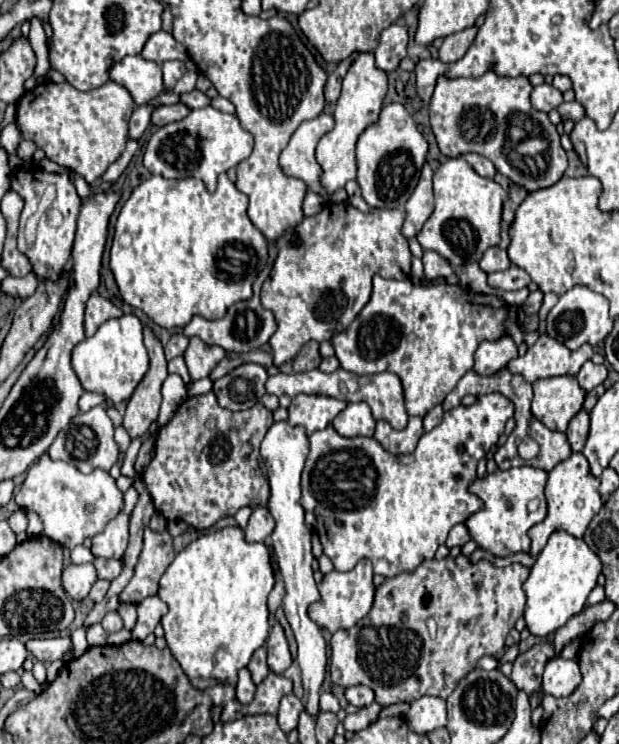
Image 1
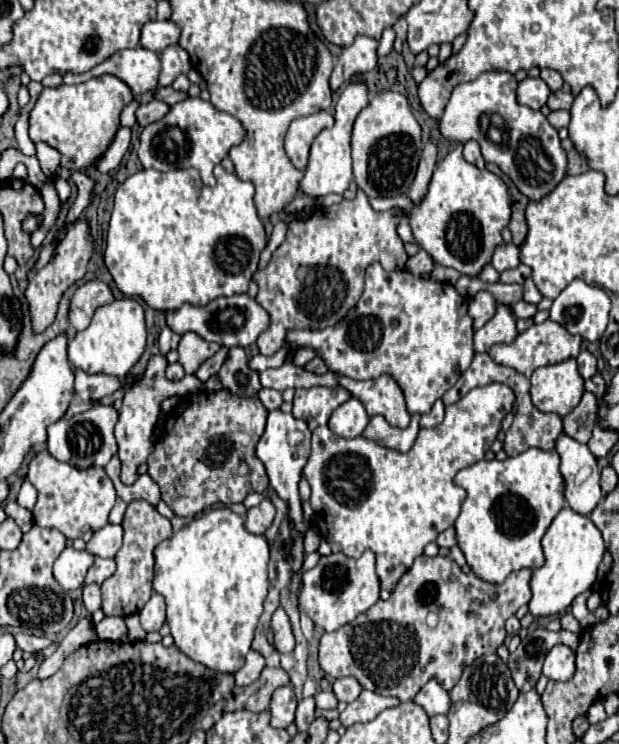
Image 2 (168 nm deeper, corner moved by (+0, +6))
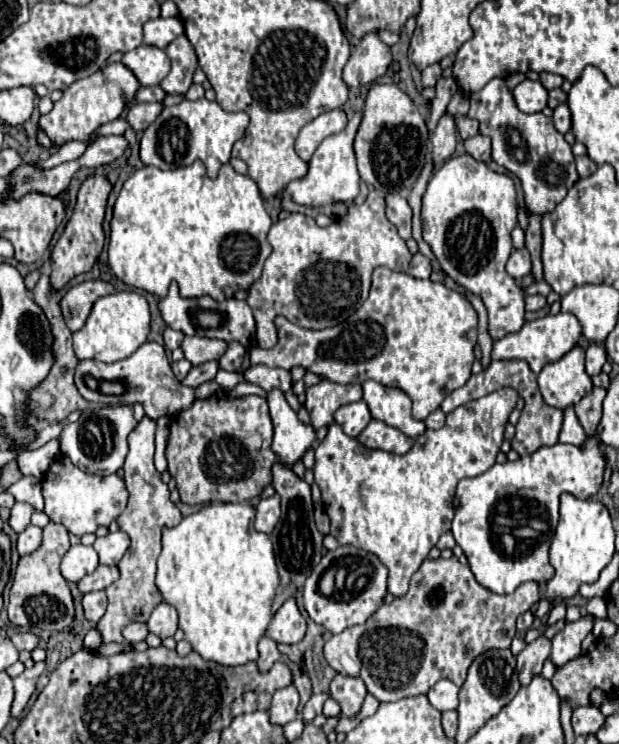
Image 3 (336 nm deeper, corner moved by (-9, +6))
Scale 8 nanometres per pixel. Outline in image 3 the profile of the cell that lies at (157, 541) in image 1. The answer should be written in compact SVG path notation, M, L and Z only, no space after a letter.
M144 417L136 429L128 435L128 445L130 453L124 461L124 481L128 487L128 505L116 519L120 529L128 533L132 539L128 551L120 559L120 579L114 581L106 593L108 593L108 609L102 615L102 619L96 623L98 631L102 633L104 643L116 641L124 643L122 629L124 625L132 621L148 621L152 609L162 601L162 593L158 591L154 583L156 575L156 557L160 555L160 543L162 543L162 529L166 527L176 527L182 521L182 515L178 507L170 501L170 491L168 487L160 481L160 473L154 467L154 431L156 431L156 421L150 417Z

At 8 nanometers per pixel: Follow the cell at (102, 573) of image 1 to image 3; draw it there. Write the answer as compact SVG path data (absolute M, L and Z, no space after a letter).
M98 565L94 573L86 575L80 583L78 589L82 593L90 593L90 591L98 591L98 589L106 589L112 581L116 581L120 577L120 571L116 565Z

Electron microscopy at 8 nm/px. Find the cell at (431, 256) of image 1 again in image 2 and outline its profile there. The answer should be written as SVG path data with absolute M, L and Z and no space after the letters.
M419 249L417 255L413 255L413 257L407 259L405 269L407 269L411 275L423 275L423 273L429 273L429 271L433 269L433 265L435 265L433 259L431 259L423 249Z

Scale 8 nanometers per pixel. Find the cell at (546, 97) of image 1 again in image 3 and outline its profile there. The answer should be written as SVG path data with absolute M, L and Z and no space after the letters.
M522 81L514 89L514 101L524 113L538 113L548 105L548 91L540 81Z

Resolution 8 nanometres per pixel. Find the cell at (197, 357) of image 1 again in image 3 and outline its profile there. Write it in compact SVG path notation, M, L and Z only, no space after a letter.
M184 337L182 341L182 351L186 355L186 359L198 367L206 361L212 359L220 359L226 353L226 343L224 341L216 341L216 339L208 339L208 337Z

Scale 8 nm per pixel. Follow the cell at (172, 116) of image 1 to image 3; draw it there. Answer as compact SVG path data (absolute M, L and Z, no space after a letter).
M136 103L130 107L126 121L132 125L132 129L144 131L150 123L154 123L162 109L164 109L162 103Z

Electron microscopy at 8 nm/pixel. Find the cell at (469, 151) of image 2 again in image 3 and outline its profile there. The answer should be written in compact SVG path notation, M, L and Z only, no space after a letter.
M476 135L476 137L468 139L468 141L464 141L464 147L474 159L484 161L484 163L490 161L490 139L488 137Z

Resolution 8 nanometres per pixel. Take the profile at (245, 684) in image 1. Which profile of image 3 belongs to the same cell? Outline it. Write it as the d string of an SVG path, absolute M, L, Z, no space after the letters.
M262 637L260 643L258 643L258 651L260 651L260 657L258 657L258 669L260 673L266 673L278 659L280 659L280 653L276 649L276 643L270 639L270 637Z

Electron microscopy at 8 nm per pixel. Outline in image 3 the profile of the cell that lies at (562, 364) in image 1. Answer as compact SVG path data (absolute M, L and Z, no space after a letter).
M570 313L546 315L542 319L524 323L524 327L518 333L510 333L510 335L494 341L492 359L522 359L538 375L544 369L544 365L554 363L554 361L562 359L568 351L572 351L580 337L582 337L582 325Z

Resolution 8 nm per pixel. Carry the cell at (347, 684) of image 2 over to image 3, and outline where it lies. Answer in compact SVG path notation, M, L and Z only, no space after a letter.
M336 675L330 683L330 695L342 707L342 717L352 717L360 711L360 705L366 697L366 685L360 677Z

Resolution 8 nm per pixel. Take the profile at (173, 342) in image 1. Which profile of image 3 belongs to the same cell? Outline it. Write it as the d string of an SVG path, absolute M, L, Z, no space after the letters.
M166 329L166 331L164 331L164 345L166 345L166 349L170 349L170 351L178 349L180 343L182 343L182 339L184 339L184 333L180 333L180 331L176 331L176 329Z

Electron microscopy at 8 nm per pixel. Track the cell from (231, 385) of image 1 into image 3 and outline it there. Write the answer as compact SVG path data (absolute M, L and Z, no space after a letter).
M232 341L228 343L228 351L220 357L220 367L224 371L238 371L242 367L244 357L246 357L246 349L240 343Z

